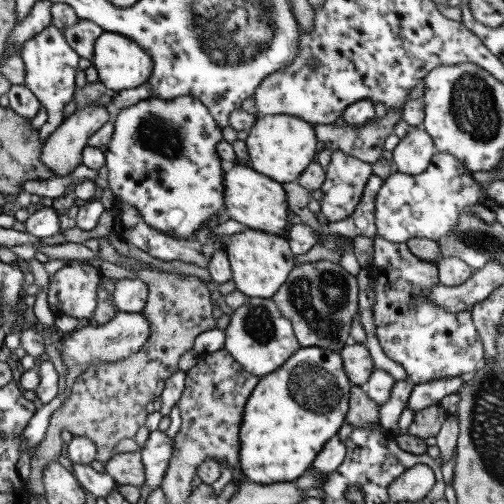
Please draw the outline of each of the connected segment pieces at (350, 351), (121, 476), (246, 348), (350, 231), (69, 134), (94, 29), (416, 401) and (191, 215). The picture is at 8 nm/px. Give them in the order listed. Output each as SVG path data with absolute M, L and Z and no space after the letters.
M364 343L344 344L338 353L349 382L352 385L362 385L367 382L374 366Z
M140 450L118 453L103 463L107 473L116 483L131 486L144 484L144 473L140 462Z
M246 297L241 306L233 309L223 332L224 349L243 371L258 377L279 368L300 347L295 340L291 323L280 315L271 299Z
M369 176L363 187L359 203L354 207L353 213L343 218L342 221L324 222L324 232L341 234L349 239L359 235L372 239L376 235L376 228L374 227L374 201L382 182L382 179L377 176Z
M86 105L77 109L68 117L63 118L61 124L55 128L54 132L48 134L44 140L40 160L42 165L52 171L54 176L64 176L79 162L81 151L85 148L86 141L97 132L103 124L107 124L111 116L105 106Z
M77 18L73 26L63 28L62 35L67 44L81 58L91 61L93 58L93 42L104 30L88 20Z
M464 377L443 378L443 380L432 380L429 382L413 385L407 405L404 407L409 410L409 414L423 411L432 404L439 403L439 400L447 394L457 392L464 382Z
M151 96L123 107L113 120L111 137L104 152L107 183L115 202L132 207L149 228L177 238L193 238L197 228L211 217L225 220L224 168L216 151L221 140L222 129L205 105L193 96L167 100Z

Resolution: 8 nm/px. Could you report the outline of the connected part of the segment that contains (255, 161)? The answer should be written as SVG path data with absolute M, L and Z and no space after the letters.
M286 114L257 116L243 142L250 159L249 167L280 184L295 182L305 168L313 163L315 151L320 147L314 126L309 121Z

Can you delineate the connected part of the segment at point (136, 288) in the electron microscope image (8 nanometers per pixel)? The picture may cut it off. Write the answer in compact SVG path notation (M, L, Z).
M138 279L115 280L112 286L112 303L118 312L142 312L147 298L147 286Z

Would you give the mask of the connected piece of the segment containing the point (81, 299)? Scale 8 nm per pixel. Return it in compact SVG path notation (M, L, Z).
M68 260L69 264L48 276L47 304L54 317L73 316L85 320L92 316L96 306L97 287L100 283L100 272L93 266L81 264L81 260Z

